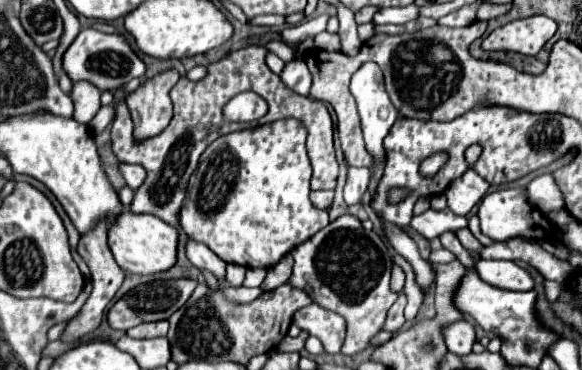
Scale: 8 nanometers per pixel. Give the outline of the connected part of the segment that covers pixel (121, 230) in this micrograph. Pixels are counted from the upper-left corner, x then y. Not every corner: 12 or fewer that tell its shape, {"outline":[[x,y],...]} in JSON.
{"outline":[[124,211],[108,229],[122,271],[176,265],[178,229]]}

